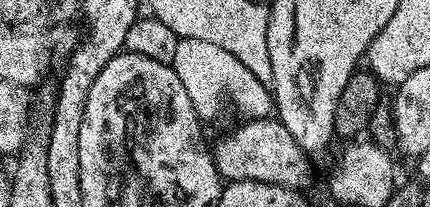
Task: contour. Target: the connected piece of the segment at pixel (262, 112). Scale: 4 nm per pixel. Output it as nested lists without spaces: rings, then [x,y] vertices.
[[[179,38],[175,41],[176,49],[172,52],[170,63],[178,74],[190,102],[200,115],[201,121],[208,122],[216,116],[220,108],[220,99],[229,96],[248,118],[268,118],[274,112],[274,97],[267,85],[258,82],[234,54],[214,46],[214,42],[201,42],[199,38]]]

